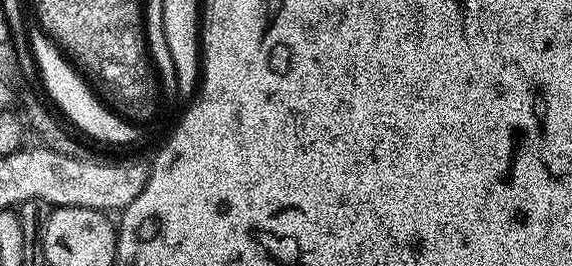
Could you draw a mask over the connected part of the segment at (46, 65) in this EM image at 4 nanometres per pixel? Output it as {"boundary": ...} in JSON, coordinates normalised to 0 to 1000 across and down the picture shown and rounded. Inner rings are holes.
{"boundary":[[[65,94],[44,132],[44,150],[54,184],[54,203],[65,229],[66,274],[79,320],[87,380],[107,395],[112,432],[149,508],[166,530],[191,545],[222,545],[238,530],[240,515],[229,500],[238,492],[238,466],[215,447],[196,417],[168,353],[156,335],[156,316],[136,263],[119,229],[108,188]]]}

